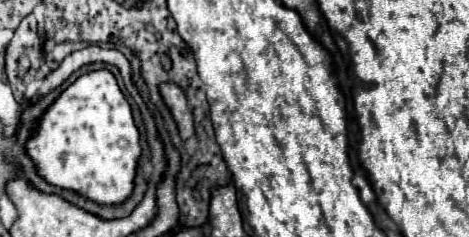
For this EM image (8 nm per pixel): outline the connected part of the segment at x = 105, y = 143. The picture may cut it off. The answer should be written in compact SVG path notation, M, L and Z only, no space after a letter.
M107 69L83 73L75 79L37 119L37 127L31 131L25 143L27 155L33 159L37 173L55 187L75 191L89 201L101 205L121 205L135 189L137 163L141 157L139 129L133 119L133 109L123 95L117 79Z

